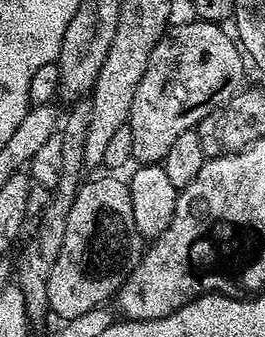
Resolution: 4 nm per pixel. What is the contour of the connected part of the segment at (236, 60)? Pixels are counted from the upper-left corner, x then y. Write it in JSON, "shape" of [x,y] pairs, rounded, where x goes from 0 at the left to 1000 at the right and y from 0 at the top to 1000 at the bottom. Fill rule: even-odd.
{"shape":[[[728,62],[630,86],[589,142],[574,142],[543,226],[513,249],[483,365],[498,380],[509,484],[608,484],[679,392],[736,383],[758,350],[789,344],[804,315],[834,318],[917,252],[932,187],[902,128],[872,104],[868,116],[819,65]]]}

